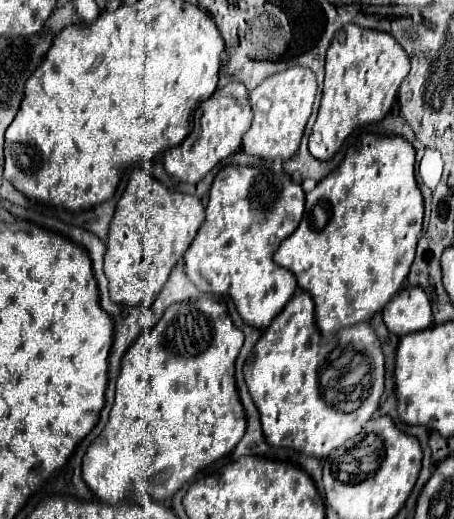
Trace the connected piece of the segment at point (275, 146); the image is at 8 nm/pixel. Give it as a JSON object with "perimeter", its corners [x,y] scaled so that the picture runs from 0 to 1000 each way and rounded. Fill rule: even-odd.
{"perimeter":[[[648,127],[648,131],[634,131],[626,139],[612,139],[595,150],[586,150],[551,181],[559,235],[533,266],[533,289],[542,297],[577,304],[577,308],[643,304],[656,293],[674,235],[687,216],[692,189],[696,189],[696,150],[683,131]]]}

